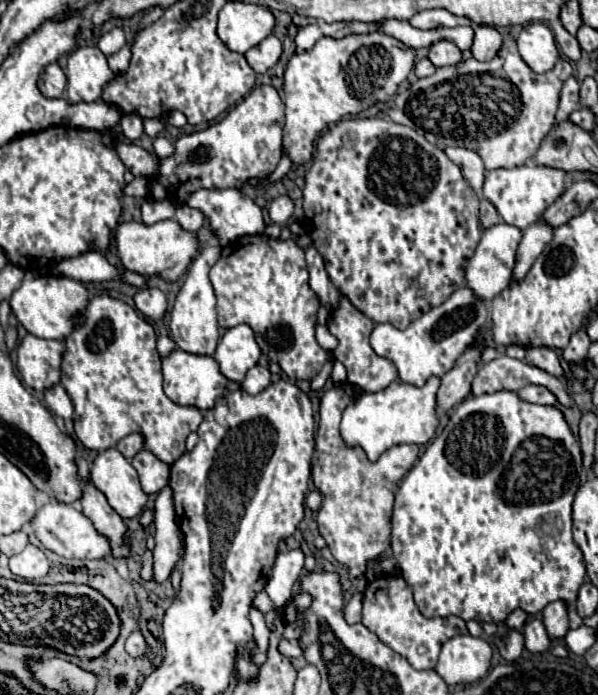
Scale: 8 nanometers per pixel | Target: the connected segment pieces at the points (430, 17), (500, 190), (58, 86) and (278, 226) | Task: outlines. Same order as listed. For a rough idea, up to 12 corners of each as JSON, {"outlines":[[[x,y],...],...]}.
{"outlines":[[[422,10],[410,18],[420,30],[454,28],[470,20],[446,10]],[[548,166],[488,170],[484,198],[526,230],[564,192]],[[56,62],[40,74],[38,88],[48,98],[64,98],[66,74]],[[288,196],[276,198],[268,210],[264,234],[280,238],[290,222],[294,204]]]}

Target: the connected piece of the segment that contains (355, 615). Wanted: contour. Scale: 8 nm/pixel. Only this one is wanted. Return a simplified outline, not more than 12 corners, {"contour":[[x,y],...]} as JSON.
{"contour":[[356,592],[344,608],[348,624],[360,622],[362,594]]}

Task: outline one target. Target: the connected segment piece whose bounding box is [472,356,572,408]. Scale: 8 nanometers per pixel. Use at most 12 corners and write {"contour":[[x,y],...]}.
{"contour":[[522,360],[480,366],[472,394],[546,386],[562,406],[572,400],[560,378]]}

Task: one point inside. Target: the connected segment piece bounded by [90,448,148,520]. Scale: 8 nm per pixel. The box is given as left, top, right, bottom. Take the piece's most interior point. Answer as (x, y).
(115, 476)

